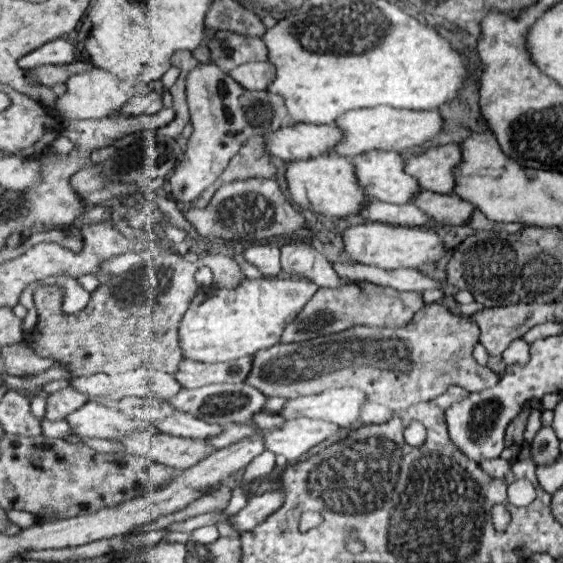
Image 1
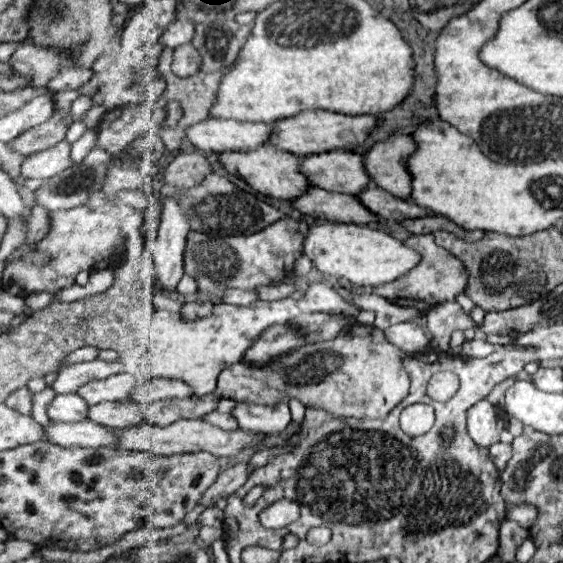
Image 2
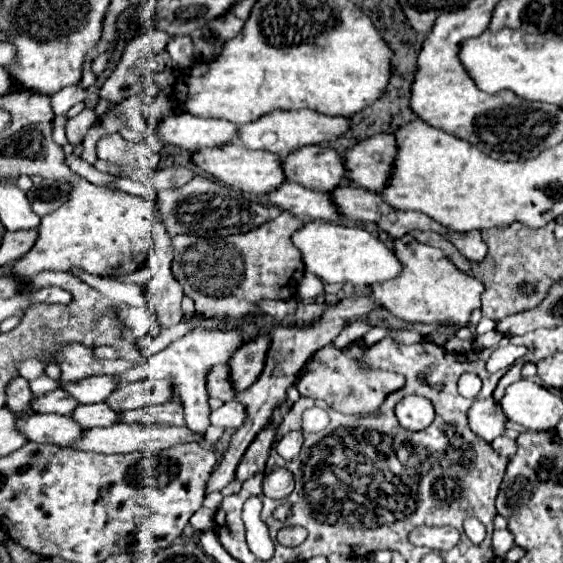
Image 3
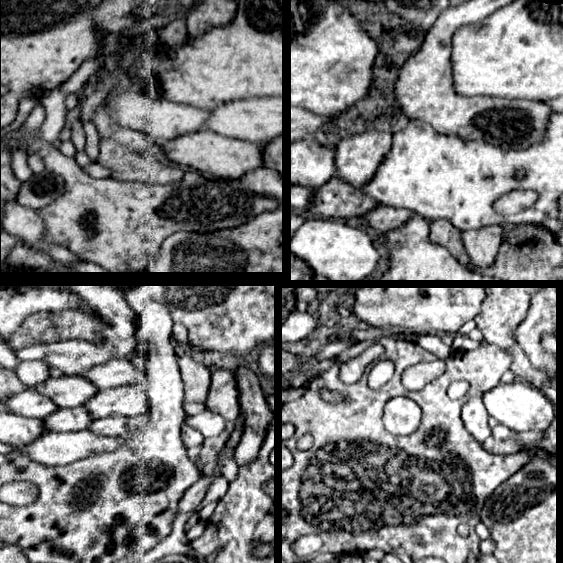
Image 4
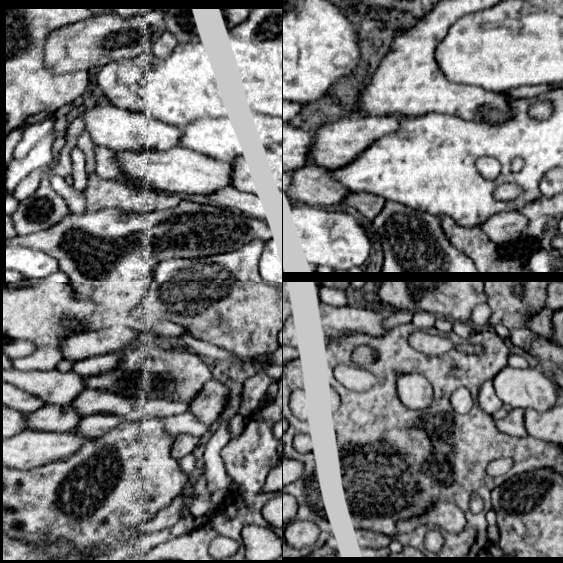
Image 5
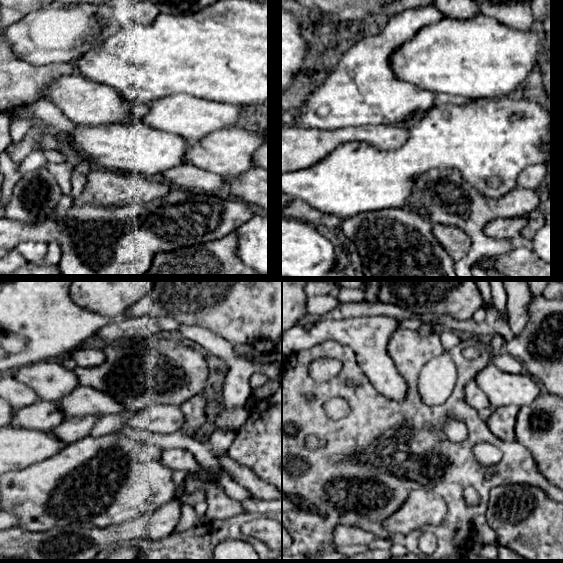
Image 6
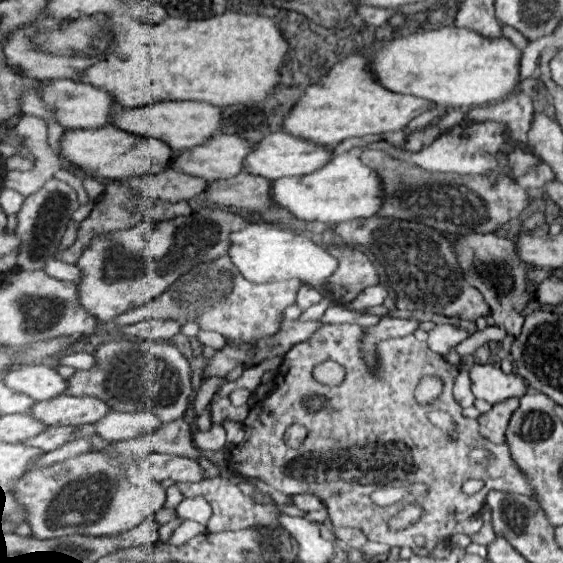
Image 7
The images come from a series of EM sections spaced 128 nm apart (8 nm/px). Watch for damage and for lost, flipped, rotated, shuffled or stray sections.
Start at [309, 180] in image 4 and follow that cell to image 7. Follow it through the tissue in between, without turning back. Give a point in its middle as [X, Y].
[224, 154]

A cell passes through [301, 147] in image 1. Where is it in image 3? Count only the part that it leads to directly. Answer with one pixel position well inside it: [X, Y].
[186, 131]

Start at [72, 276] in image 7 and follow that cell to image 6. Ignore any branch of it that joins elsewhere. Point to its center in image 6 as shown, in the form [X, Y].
[33, 251]

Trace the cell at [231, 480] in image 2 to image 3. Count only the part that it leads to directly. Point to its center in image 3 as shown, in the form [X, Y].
[255, 458]

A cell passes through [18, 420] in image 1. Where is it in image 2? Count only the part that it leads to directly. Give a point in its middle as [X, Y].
[21, 400]

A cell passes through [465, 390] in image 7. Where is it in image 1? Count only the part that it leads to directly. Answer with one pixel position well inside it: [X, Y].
[477, 425]

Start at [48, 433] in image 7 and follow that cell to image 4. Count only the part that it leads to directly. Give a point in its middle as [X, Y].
[104, 427]

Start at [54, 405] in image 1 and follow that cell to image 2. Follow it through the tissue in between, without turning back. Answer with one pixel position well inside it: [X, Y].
[69, 380]

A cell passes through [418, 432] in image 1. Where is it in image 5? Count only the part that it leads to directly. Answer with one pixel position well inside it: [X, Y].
[416, 392]

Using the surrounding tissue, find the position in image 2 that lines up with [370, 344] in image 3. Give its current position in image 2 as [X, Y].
[370, 344]

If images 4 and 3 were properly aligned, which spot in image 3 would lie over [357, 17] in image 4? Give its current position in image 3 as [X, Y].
[348, 19]

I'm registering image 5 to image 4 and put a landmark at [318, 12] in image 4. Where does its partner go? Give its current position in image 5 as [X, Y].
[321, 0]

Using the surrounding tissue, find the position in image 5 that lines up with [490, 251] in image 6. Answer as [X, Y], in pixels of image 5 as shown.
[506, 246]

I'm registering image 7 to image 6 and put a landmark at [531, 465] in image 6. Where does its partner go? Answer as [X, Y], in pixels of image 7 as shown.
[530, 470]

